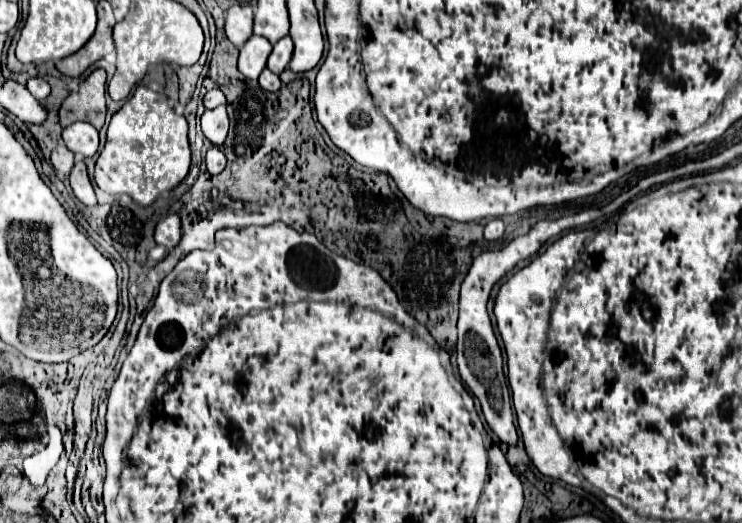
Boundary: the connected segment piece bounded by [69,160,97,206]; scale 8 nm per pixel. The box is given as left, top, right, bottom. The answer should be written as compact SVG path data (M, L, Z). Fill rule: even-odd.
M83 160L75 162L69 178L71 178L71 188L73 188L75 196L77 196L85 206L95 206L95 204L97 204L97 198L95 198L95 192L93 192L89 174L87 174L87 166L85 166Z

